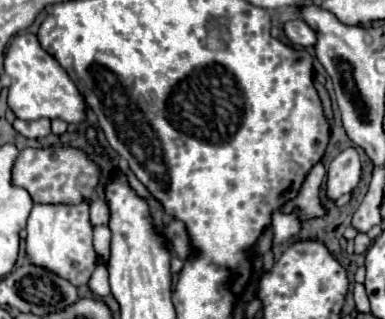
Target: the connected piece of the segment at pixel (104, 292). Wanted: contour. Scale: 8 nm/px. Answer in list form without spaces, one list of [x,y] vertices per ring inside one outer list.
[[[98,266],[98,268],[94,270],[94,274],[92,274],[92,278],[90,278],[88,286],[90,286],[92,294],[94,294],[94,296],[98,296],[98,298],[104,298],[104,296],[108,296],[108,294],[110,294],[106,266]]]

